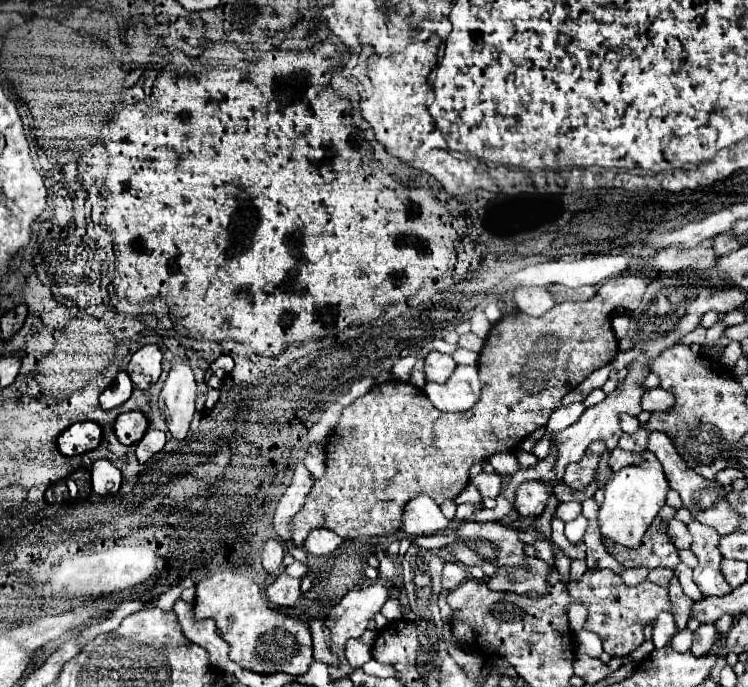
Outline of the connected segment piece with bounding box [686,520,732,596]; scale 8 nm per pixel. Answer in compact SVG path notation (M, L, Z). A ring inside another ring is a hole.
M692 520L686 524L692 534L690 550L698 558L698 566L694 568L694 582L704 596L726 596L732 592L730 584L724 580L720 572L722 554L718 550L720 536L710 528Z

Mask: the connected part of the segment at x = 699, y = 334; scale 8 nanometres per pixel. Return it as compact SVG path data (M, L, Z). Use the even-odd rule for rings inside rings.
M698 326L694 332L690 332L685 335L680 340L679 344L698 344L698 346L702 346L702 342L704 342L704 340L706 340L706 328L704 328L704 326Z

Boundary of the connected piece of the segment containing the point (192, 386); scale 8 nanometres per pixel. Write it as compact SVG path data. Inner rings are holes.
M186 364L172 366L158 402L160 410L164 410L168 430L178 440L182 440L188 432L190 420L194 416L194 398L196 398L196 378L192 368Z

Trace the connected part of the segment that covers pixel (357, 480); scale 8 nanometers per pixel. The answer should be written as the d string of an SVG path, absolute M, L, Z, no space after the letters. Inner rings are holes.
M618 276L618 278L610 278L608 282L604 282L604 284L600 286L600 290L596 292L596 296L590 298L590 300L586 300L586 302L562 302L562 304L556 304L552 310L548 310L548 312L542 314L540 318L526 316L526 314L508 314L508 316L504 316L500 322L496 322L496 324L492 326L492 330L490 330L490 334L488 334L488 338L486 338L486 342L484 342L484 348L482 348L482 352L480 352L478 368L480 368L480 374L486 376L486 384L484 384L480 402L478 402L472 410L456 412L456 414L444 414L444 412L440 412L440 410L436 410L436 408L432 406L432 402L428 400L428 396L426 396L420 388L416 388L416 386L412 386L412 384L408 384L408 382L400 382L400 380L388 380L388 382L376 384L366 396L354 400L350 406L346 406L346 408L342 410L340 420L338 420L338 426L334 428L334 432L332 432L332 434L328 436L328 440L326 440L326 472L324 472L324 476L318 478L318 480L314 480L312 490L310 490L310 494L306 496L304 506L302 506L300 512L292 518L292 542L294 542L294 546L302 546L304 540L306 540L306 536L308 536L314 528L332 530L332 532L336 532L336 534L342 536L342 538L394 536L394 534L400 530L400 526L402 526L404 508L406 508L406 504L408 504L412 498L420 496L420 494L428 494L428 496L434 498L438 504L442 504L444 500L454 500L454 498L466 488L466 484L468 484L468 470L470 470L474 464L478 464L478 462L490 458L490 456L496 454L496 452L516 452L516 450L520 448L520 444L522 444L524 438L528 438L538 426L548 424L550 414L554 412L554 408L560 408L560 406L562 406L562 398L564 398L568 392L572 392L572 390L574 390L582 380L586 380L594 370L598 370L598 368L602 368L602 366L606 366L608 362L614 360L614 356L616 356L616 352L618 352L618 340L616 340L616 334L614 334L612 324L610 324L610 322L612 322L612 316L614 316L618 310L620 310L620 312L624 312L624 310L630 310L630 312L636 310L638 304L640 304L640 300L642 300L642 296L644 296L644 290L646 290L646 286L648 286L650 282L652 282L650 278L642 278L642 276Z

